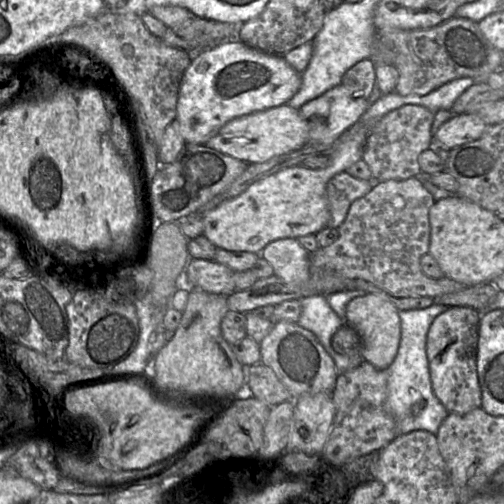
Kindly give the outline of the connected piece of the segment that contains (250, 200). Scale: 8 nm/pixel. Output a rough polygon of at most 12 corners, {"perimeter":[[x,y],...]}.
{"perimeter":[[357,122],[326,168],[293,166],[203,217],[217,248],[261,254],[316,235],[330,219],[328,181],[362,160]]}

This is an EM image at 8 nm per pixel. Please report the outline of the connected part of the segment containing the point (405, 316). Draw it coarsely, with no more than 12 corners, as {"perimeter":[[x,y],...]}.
{"perimeter":[[447,306],[399,311],[386,369],[398,435],[434,435],[449,415],[435,396],[427,334]]}

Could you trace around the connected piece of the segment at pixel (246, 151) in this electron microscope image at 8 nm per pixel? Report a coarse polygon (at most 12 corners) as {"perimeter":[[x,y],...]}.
{"perimeter":[[286,104],[234,118],[205,143],[266,162],[308,144],[308,125]]}

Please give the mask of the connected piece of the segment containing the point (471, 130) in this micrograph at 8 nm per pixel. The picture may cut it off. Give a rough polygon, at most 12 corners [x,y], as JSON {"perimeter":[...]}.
{"perimeter":[[476,114],[455,115],[433,135],[451,151],[479,139],[488,125]]}

